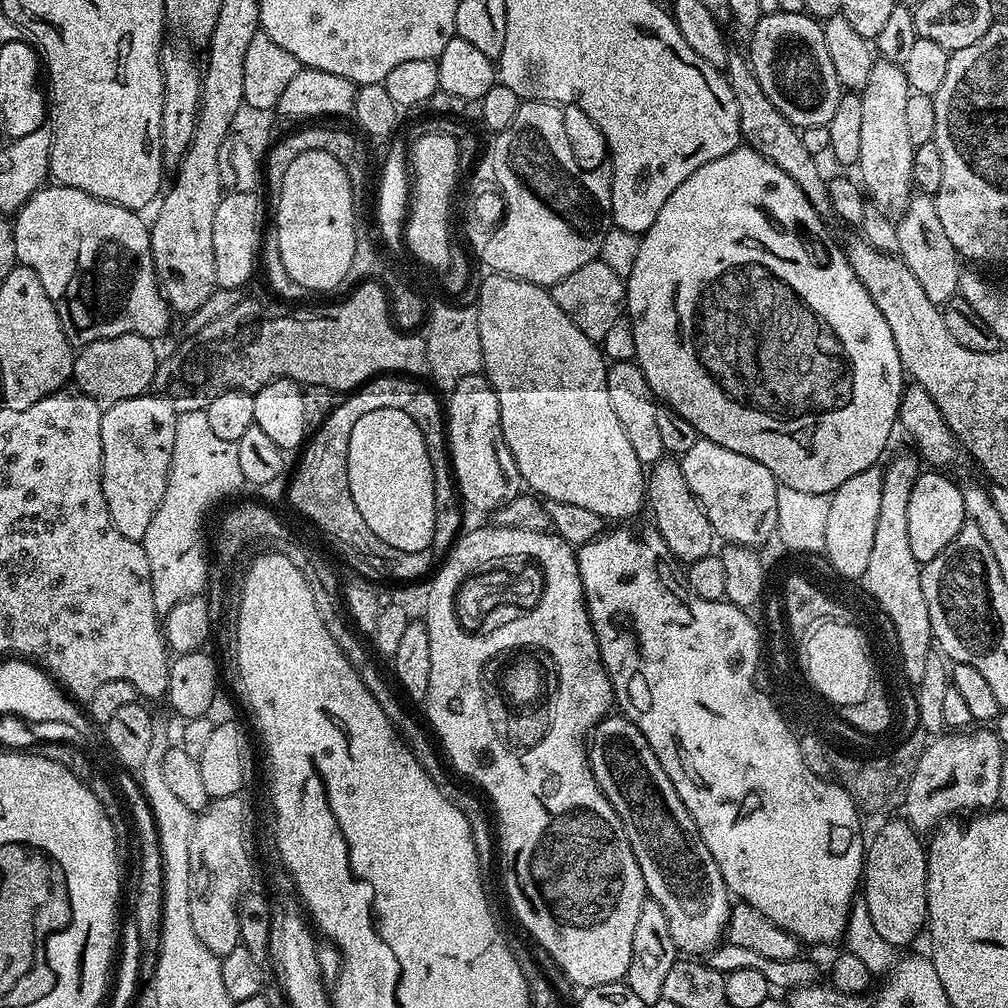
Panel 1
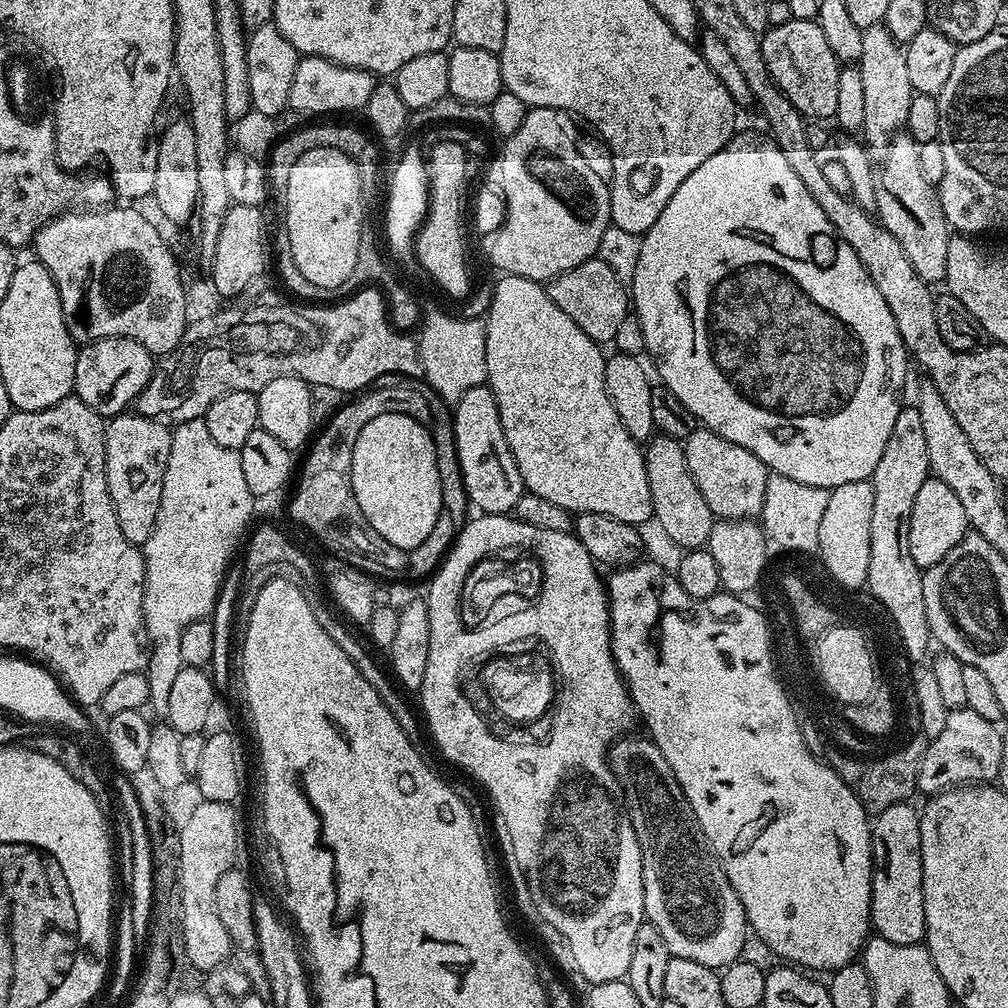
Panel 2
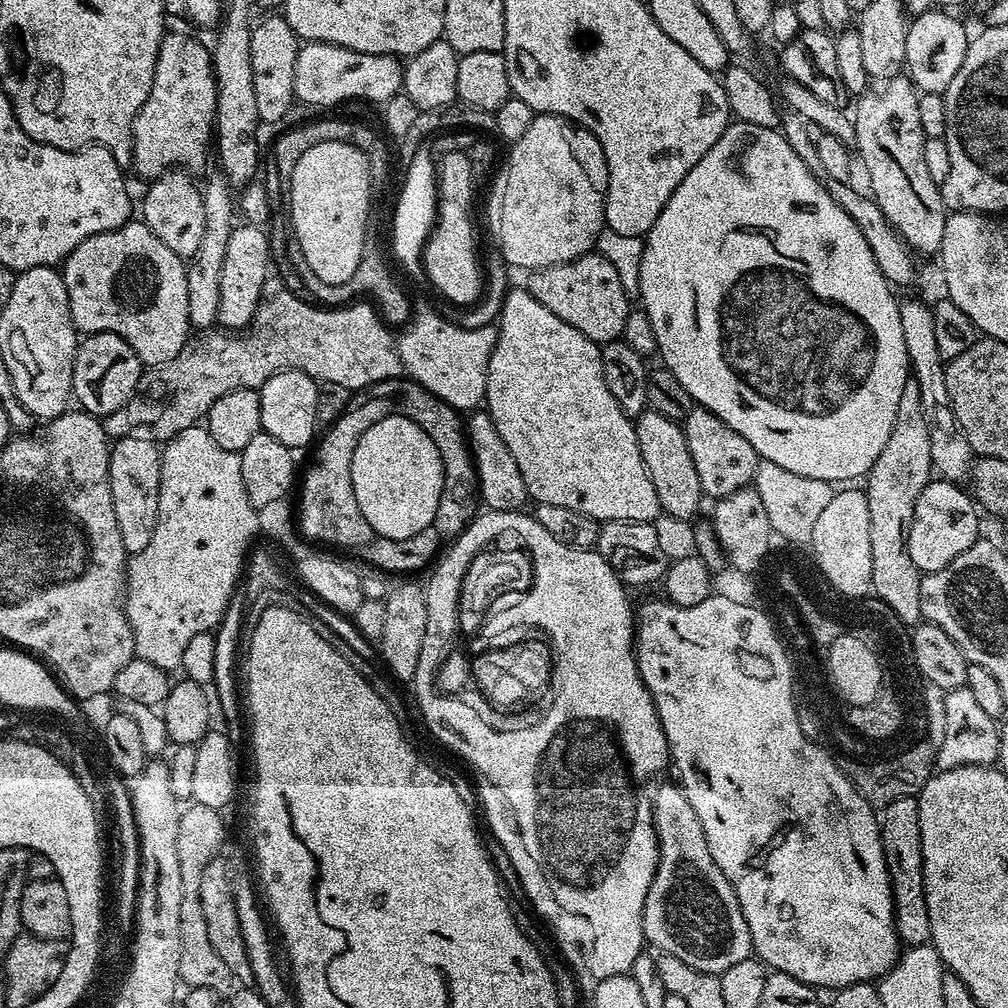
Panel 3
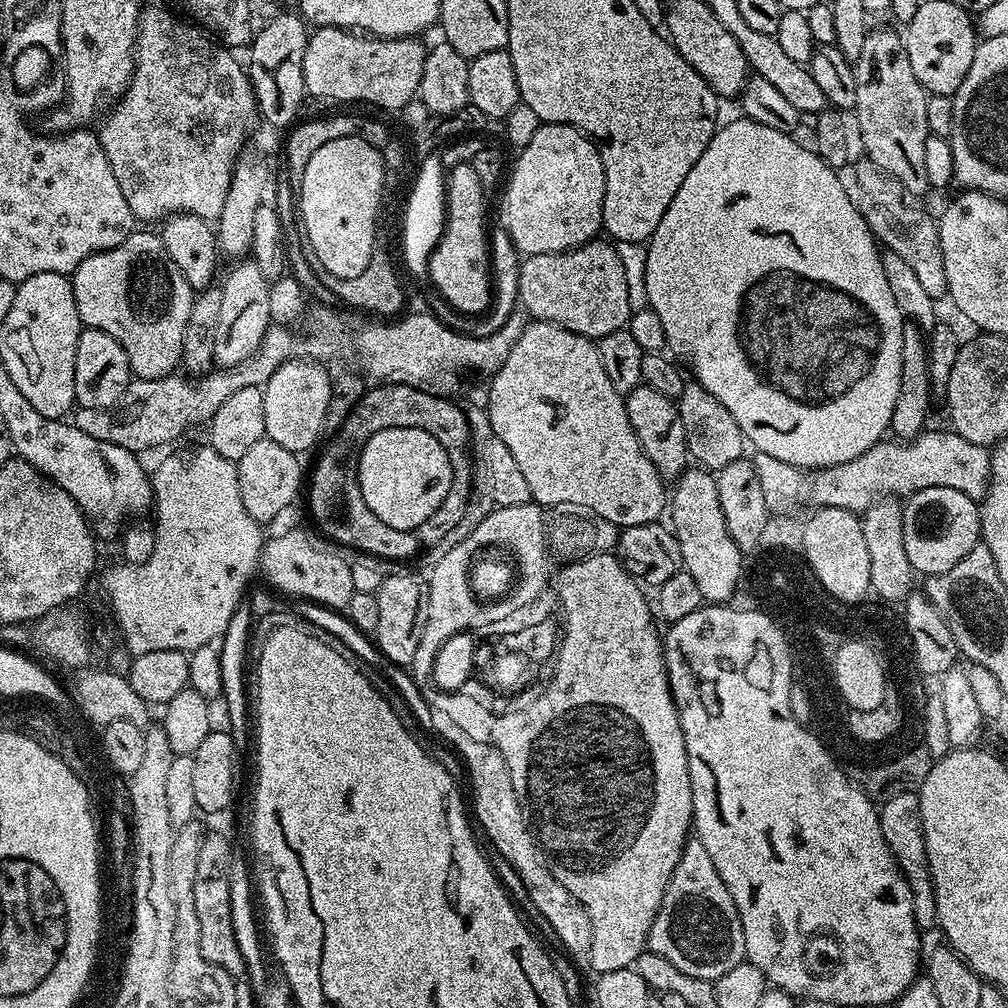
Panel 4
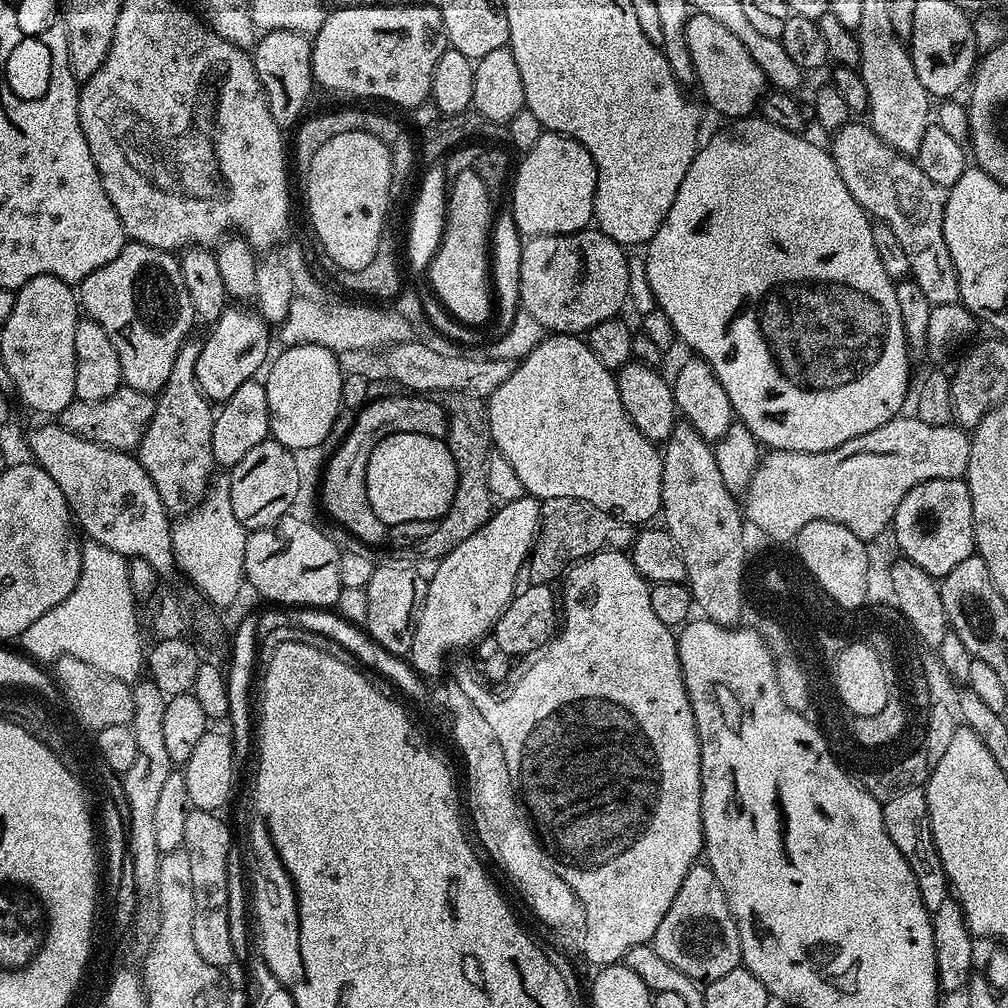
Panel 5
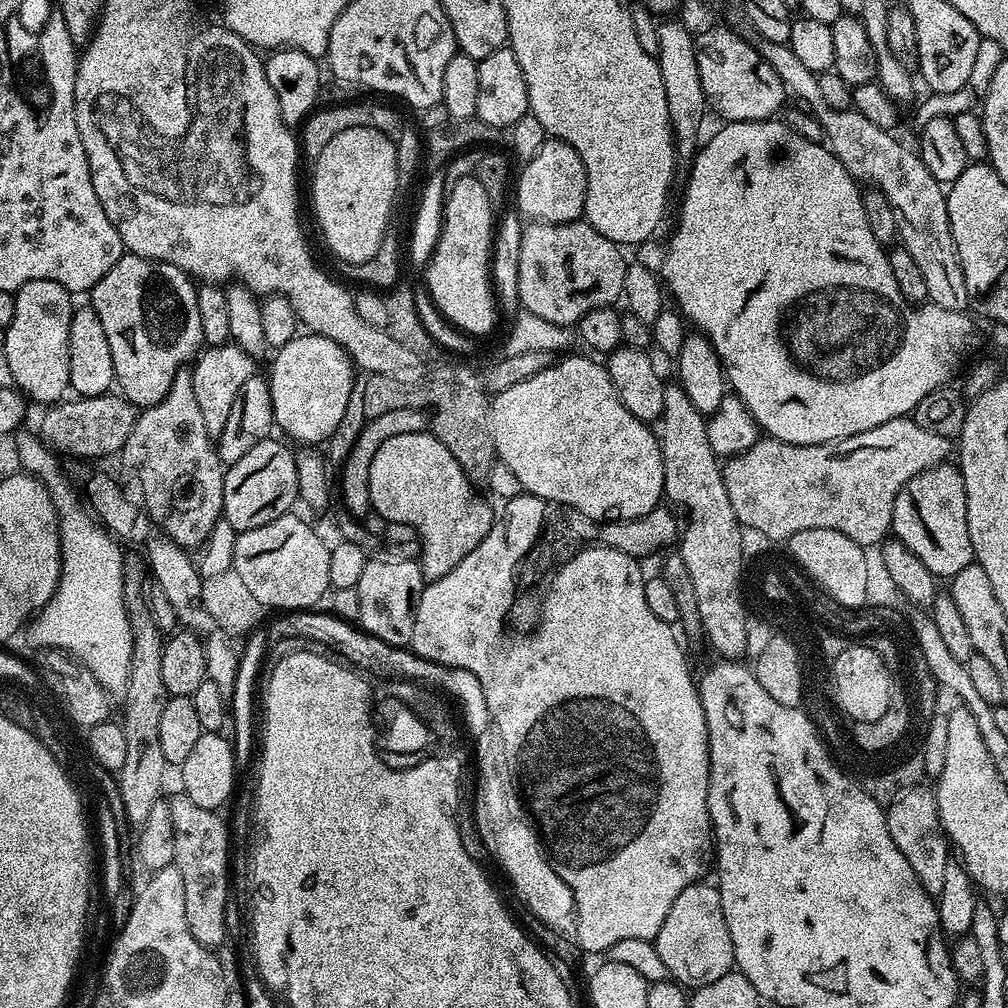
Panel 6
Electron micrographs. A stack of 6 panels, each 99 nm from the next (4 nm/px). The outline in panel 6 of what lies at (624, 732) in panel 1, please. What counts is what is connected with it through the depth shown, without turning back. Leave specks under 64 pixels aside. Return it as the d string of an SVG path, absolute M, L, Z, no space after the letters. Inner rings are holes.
M697 882L686 886L686 890L682 890L682 894L674 898L674 906L670 906L670 914L666 914L666 922L662 922L662 930L658 930L654 941L658 958L662 958L669 977L688 990L695 990L707 986L709 982L715 982L716 979L722 978L722 974L733 971L736 963L736 947L732 945L730 930L726 926L719 887L715 883L704 883Z

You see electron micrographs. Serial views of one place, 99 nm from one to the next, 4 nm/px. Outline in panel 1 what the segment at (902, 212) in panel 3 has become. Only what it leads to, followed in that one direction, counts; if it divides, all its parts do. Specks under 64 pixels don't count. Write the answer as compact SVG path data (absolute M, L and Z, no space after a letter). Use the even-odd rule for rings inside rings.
M923 194L913 195L908 201L908 209L896 220L896 229L900 247L898 255L910 270L910 274L918 278L918 286L926 290L926 298L930 298L930 302L934 302L937 306L947 304L957 295L962 264L954 246L950 246L950 238L946 238L946 230L942 227L942 222L938 222L935 199Z

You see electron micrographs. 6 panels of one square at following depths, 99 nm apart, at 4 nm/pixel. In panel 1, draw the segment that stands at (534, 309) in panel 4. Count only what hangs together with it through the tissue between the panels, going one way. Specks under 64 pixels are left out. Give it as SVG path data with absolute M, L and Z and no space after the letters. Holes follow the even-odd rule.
M599 258L586 262L574 274L551 285L550 291L554 302L579 326L582 334L597 342L603 342L610 326L622 319L628 303L625 277L614 274Z

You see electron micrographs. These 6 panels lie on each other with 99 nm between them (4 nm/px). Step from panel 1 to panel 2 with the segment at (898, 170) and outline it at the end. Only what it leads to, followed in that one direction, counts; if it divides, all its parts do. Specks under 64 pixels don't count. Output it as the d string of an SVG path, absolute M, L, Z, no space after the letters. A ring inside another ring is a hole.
M883 23L863 29L862 54L858 67L862 74L862 87L866 102L866 118L862 129L863 139L869 145L886 146L892 141L892 137L904 128L906 110L910 110L910 102L914 93L910 73L906 70L904 48L884 29Z

